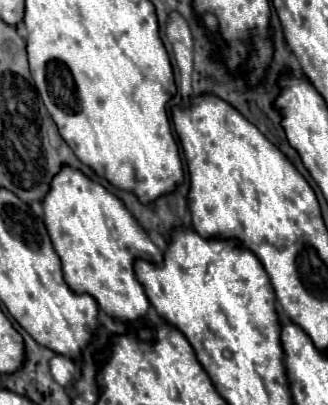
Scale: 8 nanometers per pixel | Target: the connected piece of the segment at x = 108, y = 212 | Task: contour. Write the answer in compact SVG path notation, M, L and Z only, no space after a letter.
M63 163L59 175L51 179L51 191L47 191L41 207L67 285L77 293L89 293L107 315L129 325L143 325L149 301L141 283L135 279L133 261L147 259L161 263L163 253L129 213L125 203L97 181Z

